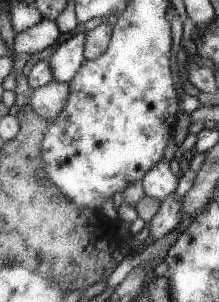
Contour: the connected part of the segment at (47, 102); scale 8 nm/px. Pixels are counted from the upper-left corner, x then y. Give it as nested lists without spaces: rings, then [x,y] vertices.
[[[53,80],[51,83],[34,90],[30,99],[30,107],[38,117],[49,122],[53,121],[58,113],[66,107],[68,91],[70,91],[69,83],[58,83]]]

